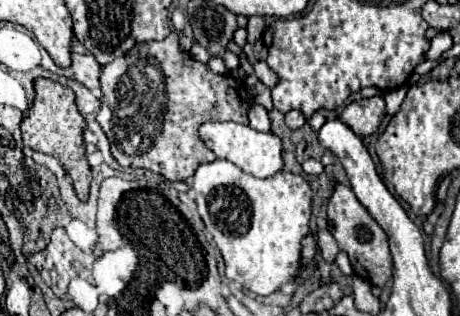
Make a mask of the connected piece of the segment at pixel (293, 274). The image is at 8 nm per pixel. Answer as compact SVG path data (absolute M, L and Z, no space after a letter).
M216 159L212 163L200 165L192 179L194 179L192 189L196 193L198 213L224 257L226 277L230 281L238 281L244 289L256 295L270 295L298 277L300 249L302 249L300 241L304 235L310 233L310 205L312 205L312 191L302 175L280 171L272 177L256 179L252 175L242 173L234 163L226 159Z

